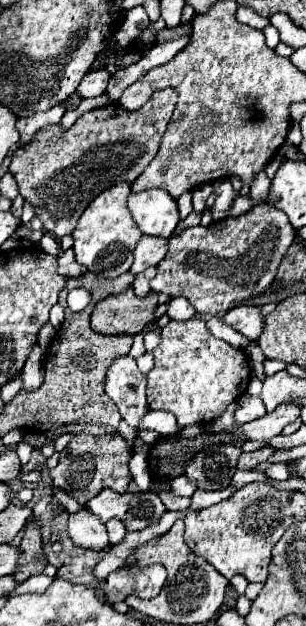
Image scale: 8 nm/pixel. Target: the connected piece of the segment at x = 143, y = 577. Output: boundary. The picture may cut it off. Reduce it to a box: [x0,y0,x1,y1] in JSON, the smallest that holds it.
[100,565,166,603]

